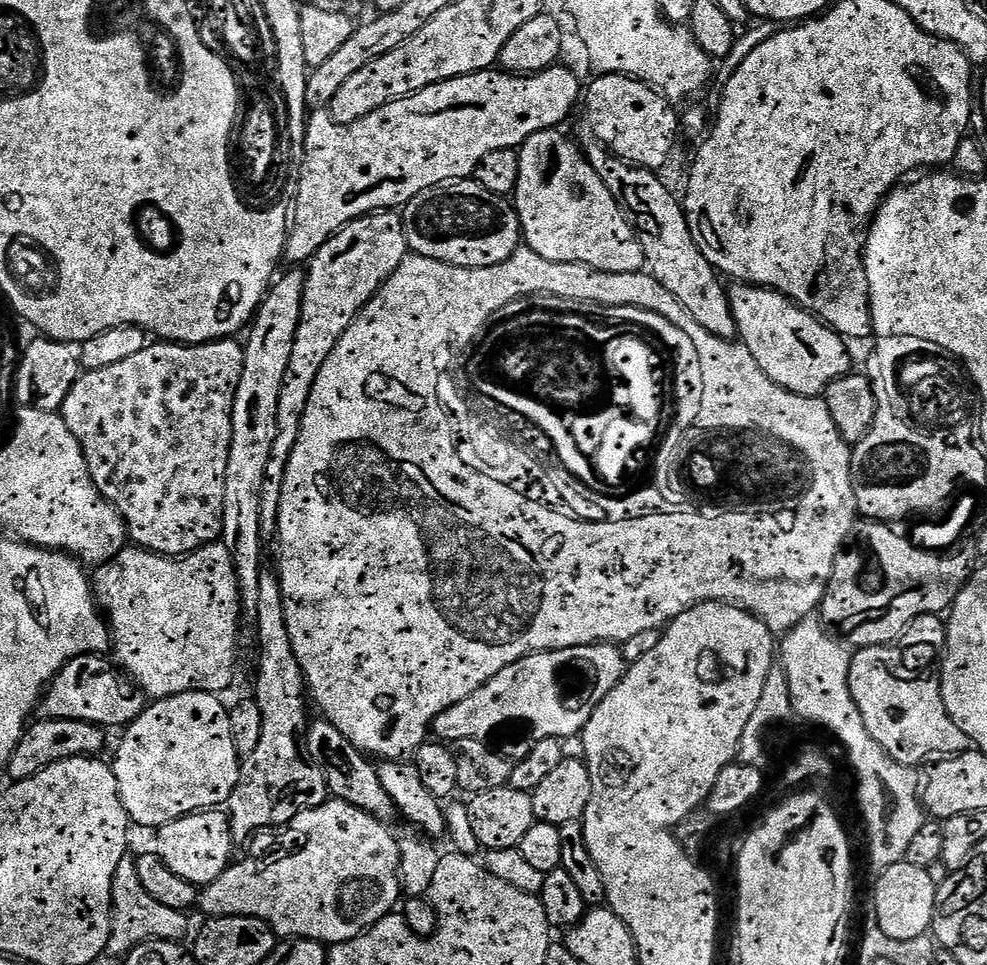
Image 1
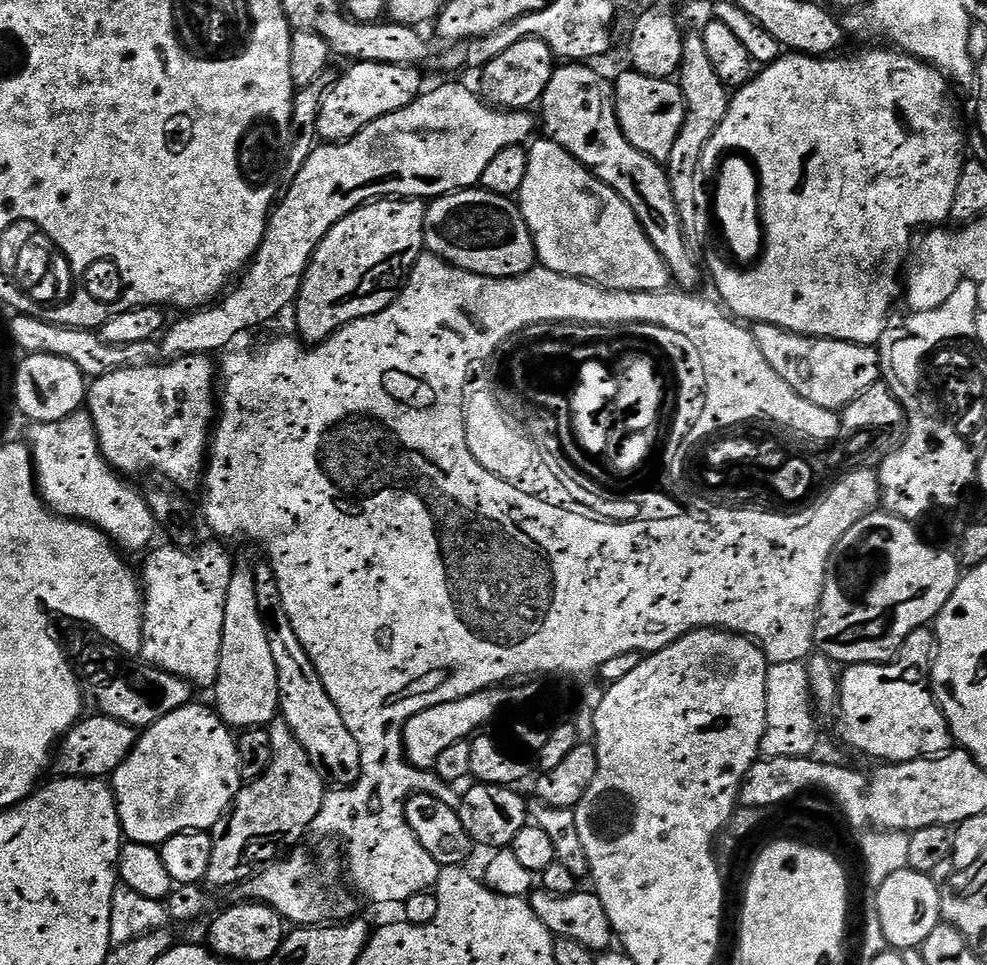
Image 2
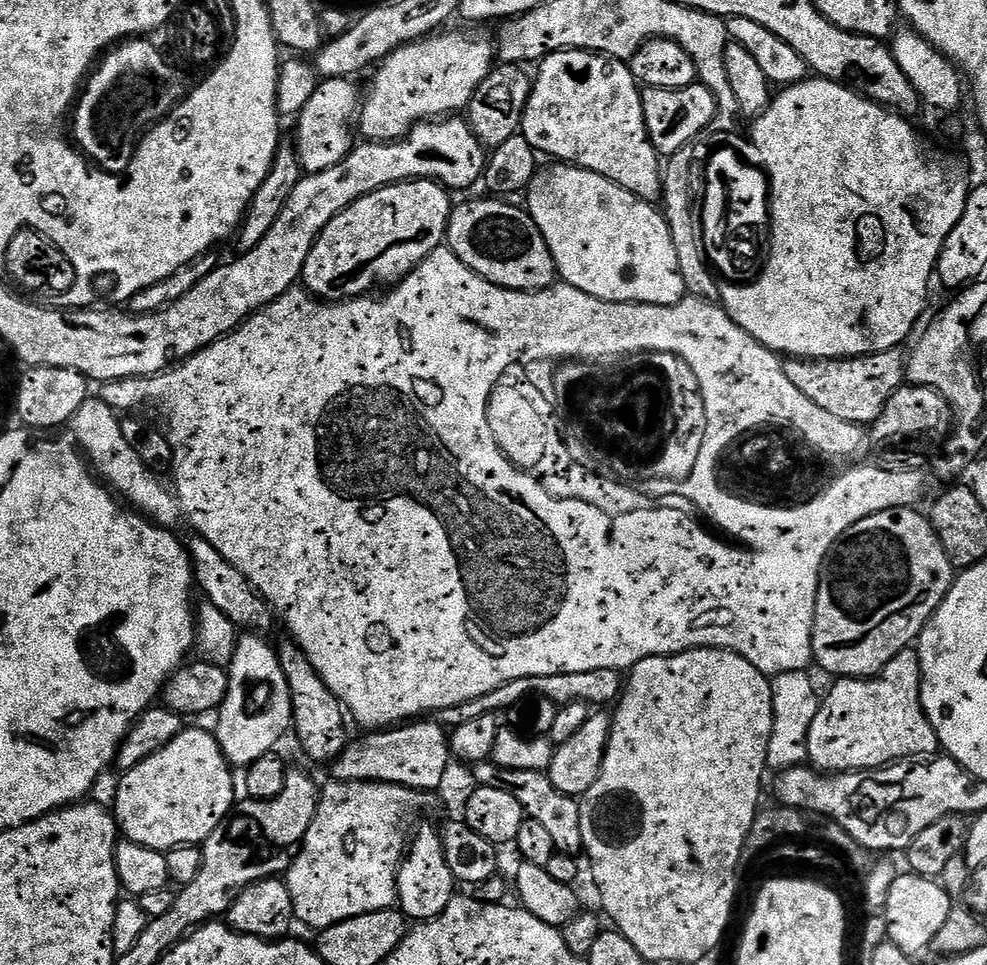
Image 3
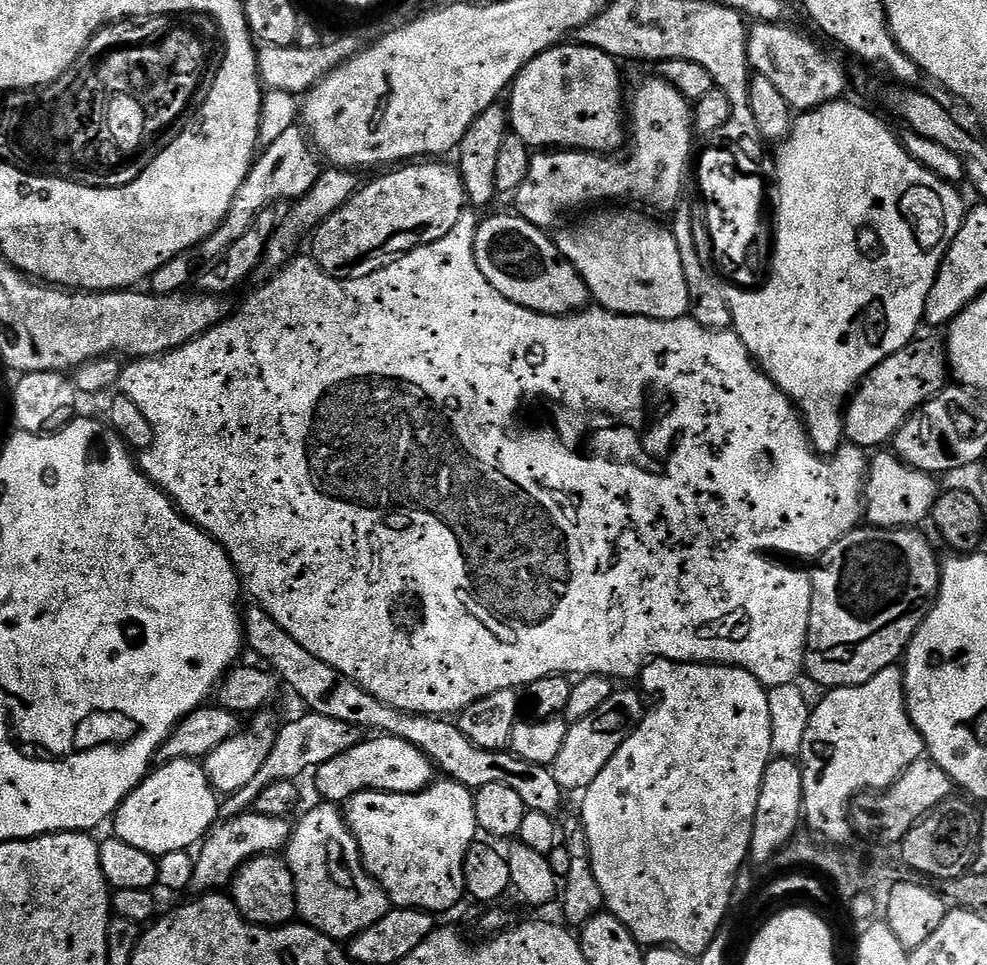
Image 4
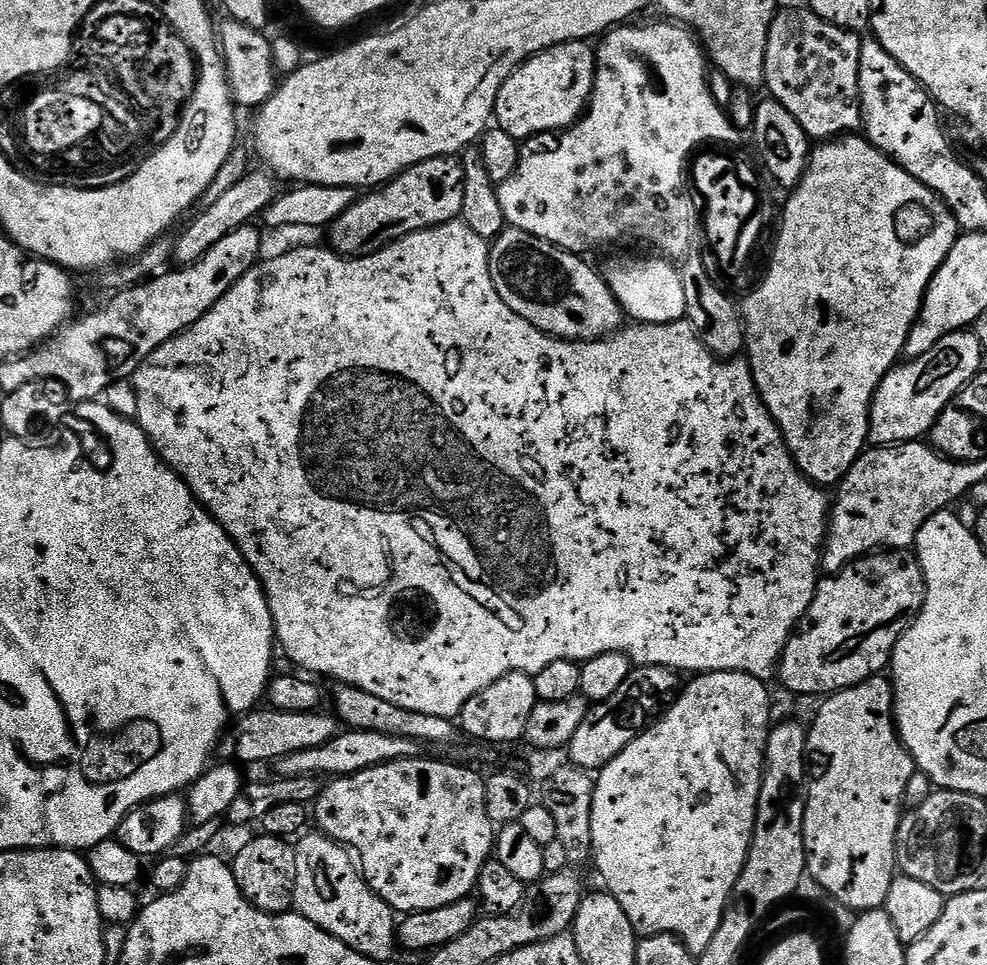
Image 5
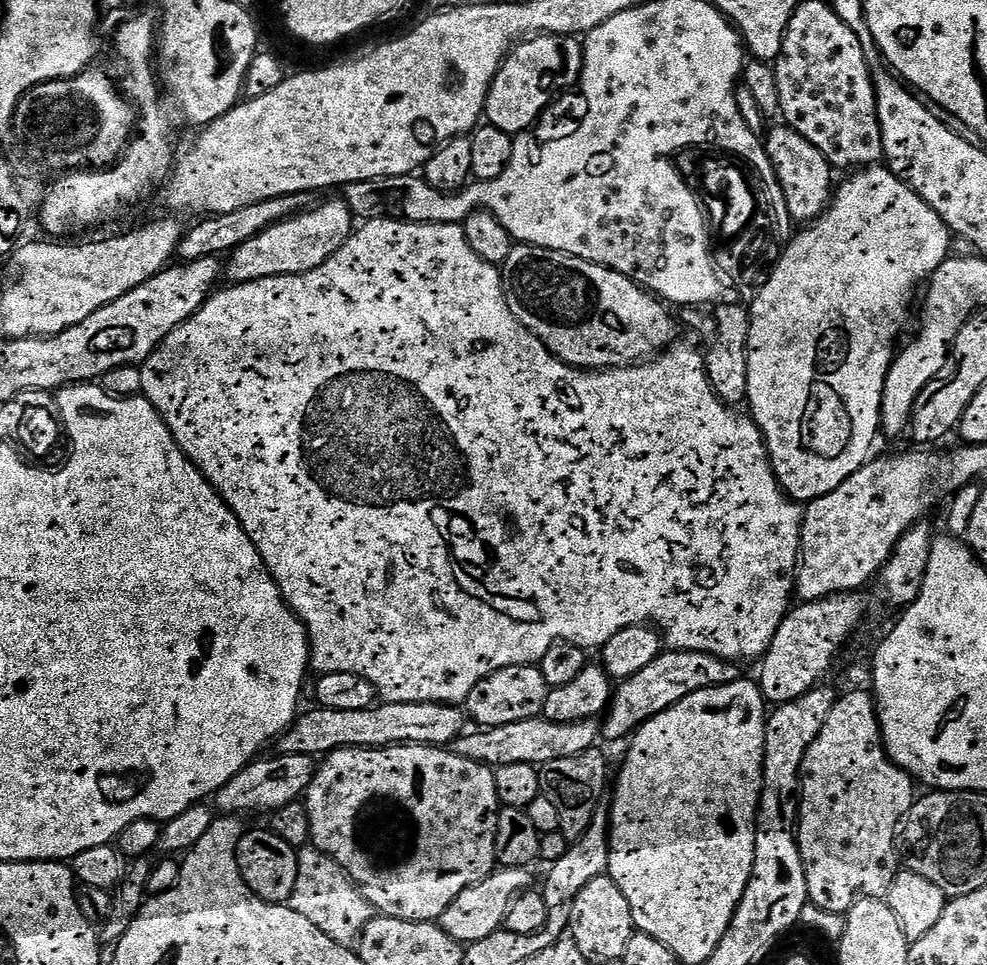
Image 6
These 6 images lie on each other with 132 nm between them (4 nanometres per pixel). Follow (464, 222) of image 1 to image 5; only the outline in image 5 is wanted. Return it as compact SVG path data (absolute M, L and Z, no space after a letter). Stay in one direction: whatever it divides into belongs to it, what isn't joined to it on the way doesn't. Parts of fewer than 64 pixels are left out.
M511 226L505 227L504 233L491 241L488 250L490 278L494 278L494 286L498 294L502 294L502 302L506 302L518 318L526 318L530 326L542 330L547 336L555 336L557 340L602 340L620 331L625 323L626 317L618 298L614 298L603 275L597 269L595 272L584 260L587 259L583 255L568 252L542 238L534 238L534 234L526 234L526 230Z

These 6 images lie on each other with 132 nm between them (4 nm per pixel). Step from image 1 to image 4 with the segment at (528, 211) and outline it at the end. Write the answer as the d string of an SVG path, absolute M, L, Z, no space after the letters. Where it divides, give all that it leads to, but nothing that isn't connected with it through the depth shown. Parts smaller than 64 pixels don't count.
M632 211L636 212L604 212L601 216L592 216L589 220L574 225L573 228L561 227L554 236L556 248L572 263L574 270L578 270L578 274L586 282L589 297L599 307L617 312L620 316L683 320L689 315L690 290L686 290L682 254L678 254L678 242L674 242L671 227L664 225L663 228L658 221L643 216L648 215L643 211Z

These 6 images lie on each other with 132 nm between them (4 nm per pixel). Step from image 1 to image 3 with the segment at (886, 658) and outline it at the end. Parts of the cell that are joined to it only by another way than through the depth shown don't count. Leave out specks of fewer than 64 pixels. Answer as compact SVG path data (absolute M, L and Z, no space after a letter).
M905 650L897 654L878 675L867 678L840 678L819 701L814 722L809 726L808 760L811 767L825 773L883 768L885 764L932 758L941 751L940 740L930 726L920 701L920 653Z

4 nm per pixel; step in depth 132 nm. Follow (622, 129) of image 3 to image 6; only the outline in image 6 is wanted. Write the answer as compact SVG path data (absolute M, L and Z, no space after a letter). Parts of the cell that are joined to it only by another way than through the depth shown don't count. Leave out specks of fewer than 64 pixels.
M536 34L517 43L504 59L504 65L498 70L488 91L488 100L484 103L487 123L498 126L498 130L506 130L513 134L527 133L558 94L567 93L579 85L583 69L584 45L575 36Z

